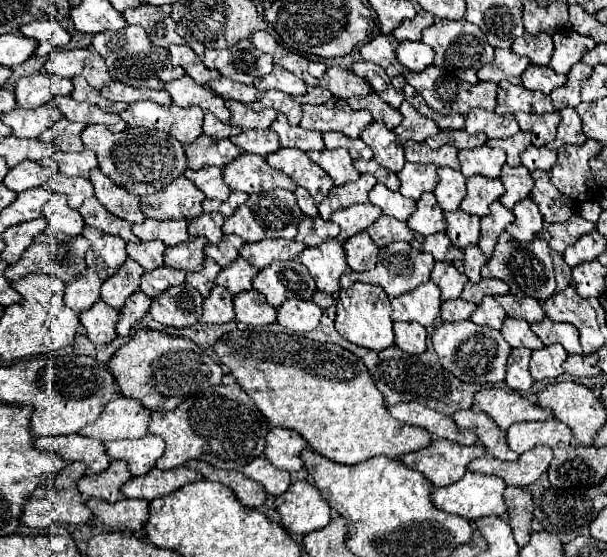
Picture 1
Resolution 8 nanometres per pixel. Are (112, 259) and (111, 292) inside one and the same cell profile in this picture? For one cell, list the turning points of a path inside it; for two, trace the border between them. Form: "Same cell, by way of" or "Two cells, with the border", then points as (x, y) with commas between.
Two cells, with the border (103, 281), (109, 280), (114, 276), (118, 268), (127, 259)

